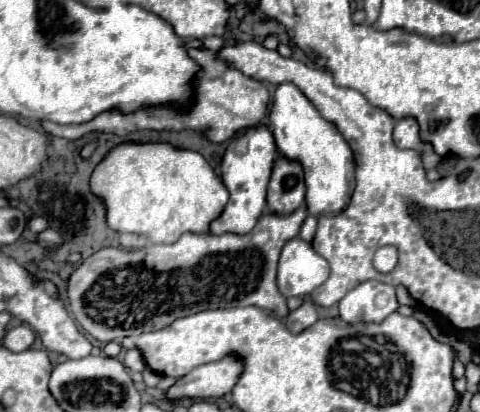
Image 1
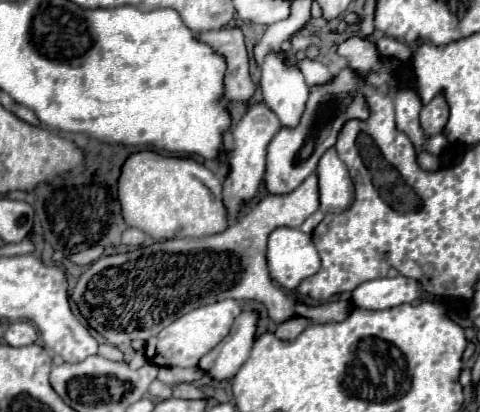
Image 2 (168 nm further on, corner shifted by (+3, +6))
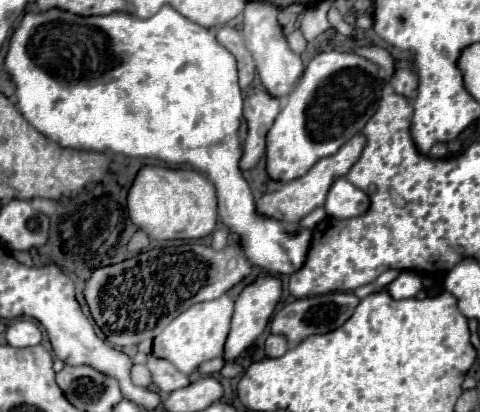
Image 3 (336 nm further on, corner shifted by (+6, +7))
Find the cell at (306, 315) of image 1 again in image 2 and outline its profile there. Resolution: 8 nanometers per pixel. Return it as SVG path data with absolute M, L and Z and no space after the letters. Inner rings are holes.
M294 317L294 319L288 319L284 323L278 325L278 329L274 331L276 337L280 337L282 341L294 341L306 327L308 327L308 319L304 317Z

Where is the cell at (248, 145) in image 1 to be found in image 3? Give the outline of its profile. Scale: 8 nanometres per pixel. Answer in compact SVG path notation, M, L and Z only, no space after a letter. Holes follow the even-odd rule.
M255 88L247 94L243 104L243 116L247 122L247 138L243 158L239 162L241 170L251 170L257 166L265 154L265 134L273 126L281 110L281 100L273 100L265 90Z

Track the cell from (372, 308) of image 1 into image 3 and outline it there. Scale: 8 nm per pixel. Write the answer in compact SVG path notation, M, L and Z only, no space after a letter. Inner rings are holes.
M401 272L391 284L387 284L383 290L393 298L393 300L401 300L401 298L413 298L419 290L423 288L423 282L417 274L413 272Z

